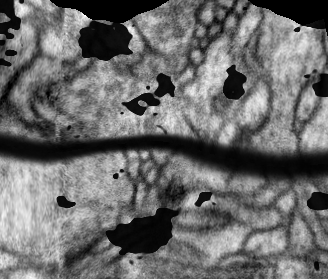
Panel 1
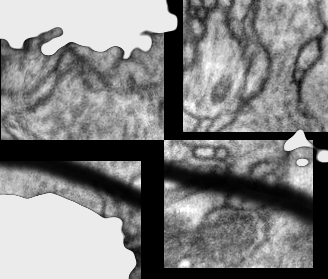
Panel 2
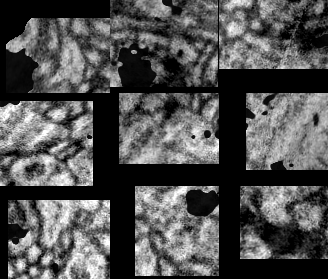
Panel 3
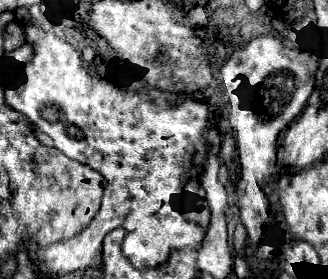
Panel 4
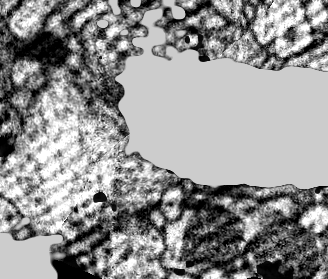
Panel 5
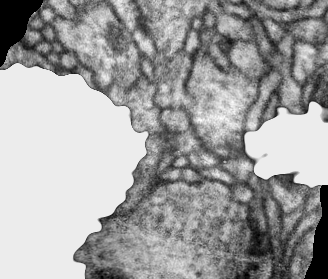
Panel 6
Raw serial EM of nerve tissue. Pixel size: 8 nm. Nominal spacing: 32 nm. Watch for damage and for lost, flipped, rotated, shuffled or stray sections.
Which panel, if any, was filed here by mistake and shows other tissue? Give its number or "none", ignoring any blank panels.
4

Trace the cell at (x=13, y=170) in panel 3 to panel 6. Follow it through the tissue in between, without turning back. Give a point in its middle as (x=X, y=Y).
(x=98, y=37)

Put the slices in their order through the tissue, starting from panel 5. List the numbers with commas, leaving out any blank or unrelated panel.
5, 3, 2, 1, 6

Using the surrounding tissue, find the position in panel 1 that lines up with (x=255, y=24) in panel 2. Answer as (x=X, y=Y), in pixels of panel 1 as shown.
(x=258, y=51)

